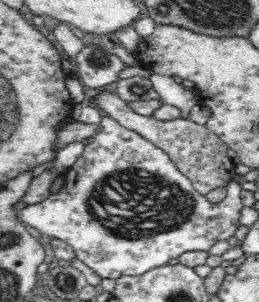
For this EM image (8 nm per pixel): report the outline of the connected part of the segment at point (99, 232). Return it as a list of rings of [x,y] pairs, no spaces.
[[[106,114],[101,118],[96,134],[85,145],[83,153],[66,170],[66,175],[66,182],[57,193],[18,210],[16,217],[45,236],[66,242],[76,253],[76,258],[90,267],[100,279],[118,280],[122,276],[140,276],[165,266],[172,259],[178,259],[184,252],[209,251],[218,241],[228,240],[241,225],[238,223],[243,207],[240,183],[232,178],[226,187],[226,198],[218,204],[210,202],[194,188],[192,181],[179,171],[164,150],[137,132],[124,128]]]

